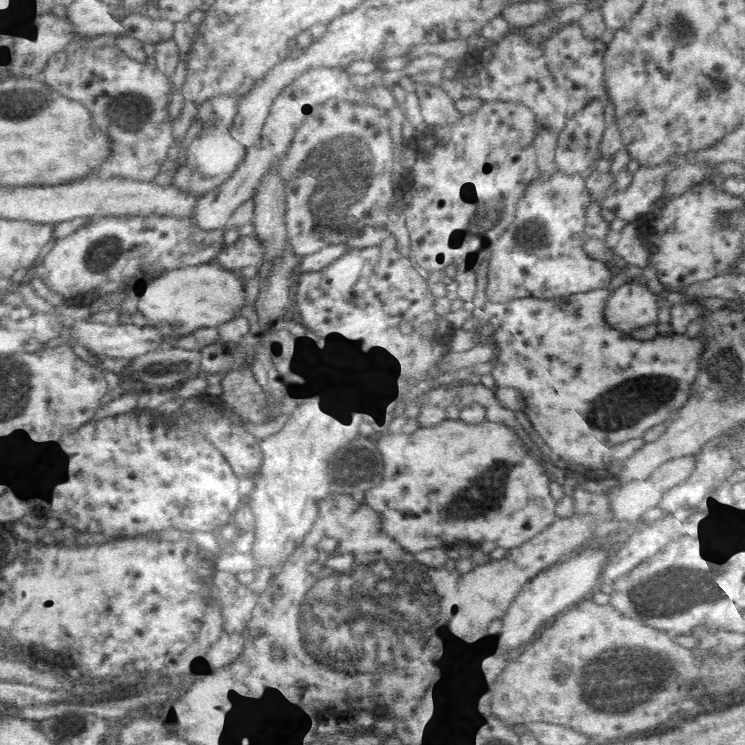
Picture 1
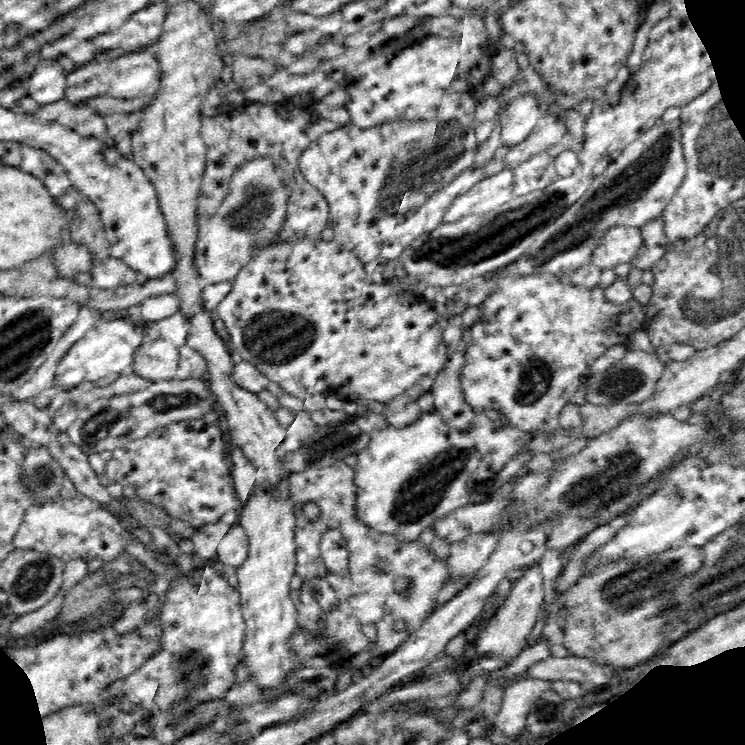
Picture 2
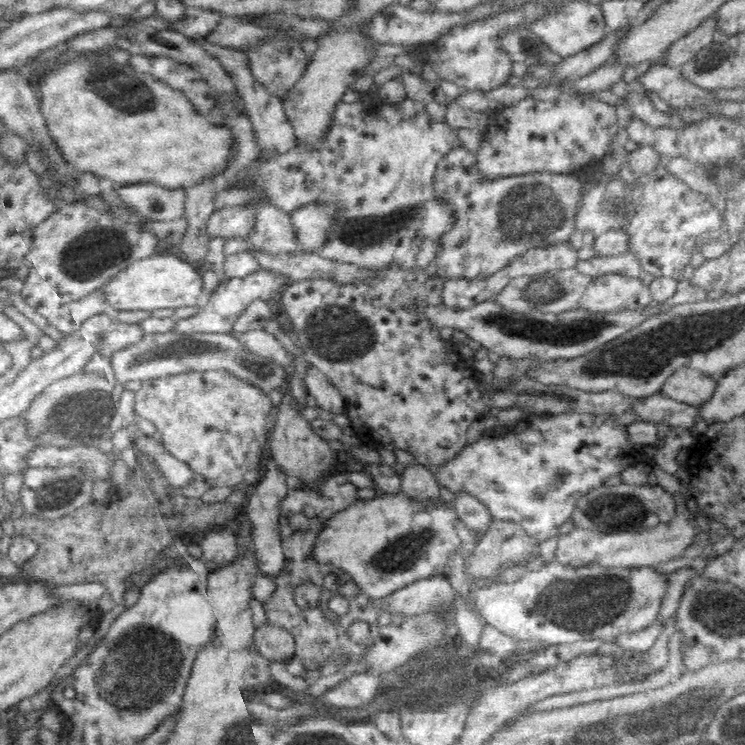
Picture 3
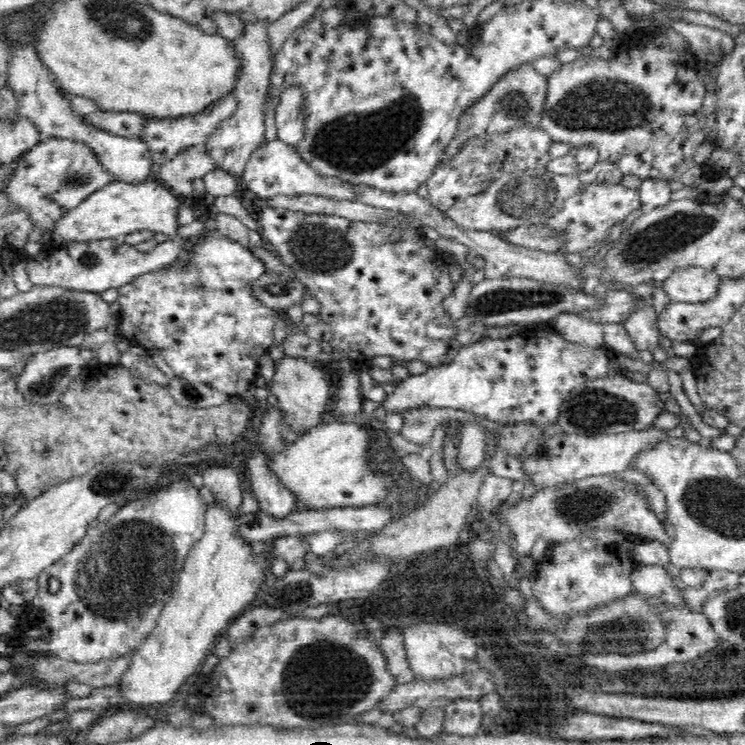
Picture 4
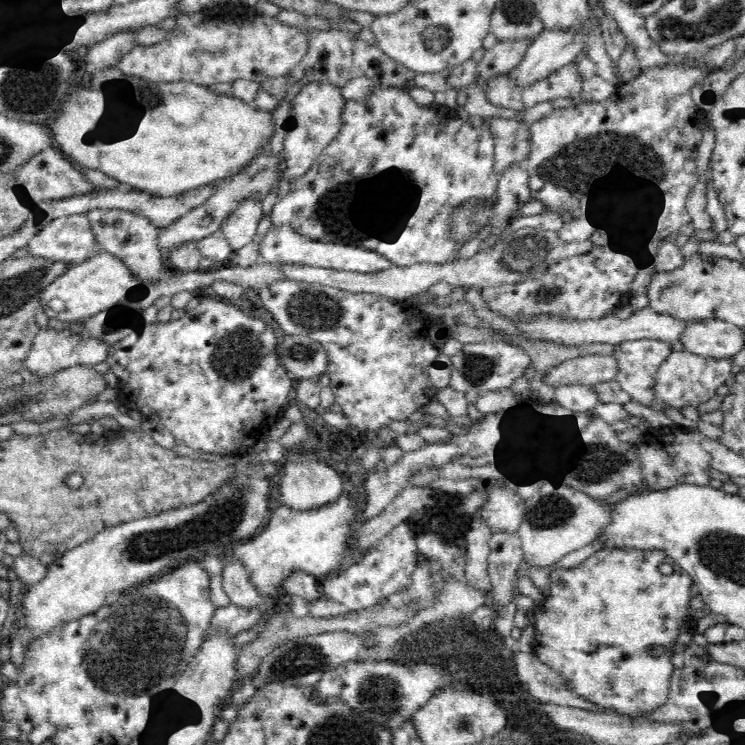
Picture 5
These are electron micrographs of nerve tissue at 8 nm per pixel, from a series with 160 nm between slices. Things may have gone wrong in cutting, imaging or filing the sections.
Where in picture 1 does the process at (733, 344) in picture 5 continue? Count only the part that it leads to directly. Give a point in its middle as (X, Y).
(634, 307)

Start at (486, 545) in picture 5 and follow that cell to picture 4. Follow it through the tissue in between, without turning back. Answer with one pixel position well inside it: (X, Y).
(473, 437)

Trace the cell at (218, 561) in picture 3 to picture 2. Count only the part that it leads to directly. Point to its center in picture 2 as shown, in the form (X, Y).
(233, 548)

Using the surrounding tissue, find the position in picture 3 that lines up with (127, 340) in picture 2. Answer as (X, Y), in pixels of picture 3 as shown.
(204, 284)

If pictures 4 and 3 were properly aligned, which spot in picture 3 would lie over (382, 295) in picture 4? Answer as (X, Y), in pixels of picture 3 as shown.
(389, 384)

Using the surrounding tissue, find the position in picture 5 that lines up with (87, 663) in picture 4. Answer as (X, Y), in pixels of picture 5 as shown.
(105, 735)

